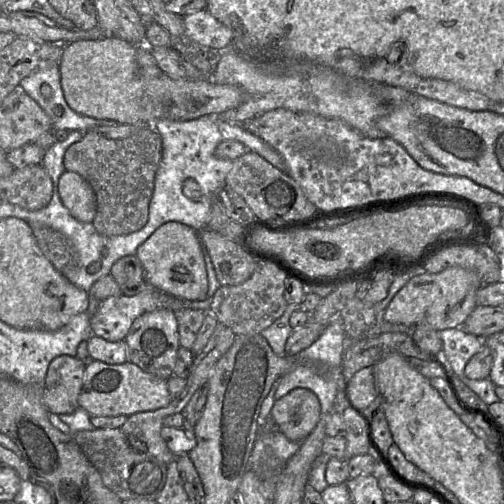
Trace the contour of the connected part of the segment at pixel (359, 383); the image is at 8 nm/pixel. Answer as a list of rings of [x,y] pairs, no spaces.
[[[374,366],[359,370],[347,382],[346,387],[352,406],[363,410],[372,419],[381,405],[381,396],[374,378]]]

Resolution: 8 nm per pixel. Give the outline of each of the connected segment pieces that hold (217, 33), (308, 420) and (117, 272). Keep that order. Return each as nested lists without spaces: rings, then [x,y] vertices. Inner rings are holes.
[[[206,8],[183,16],[186,35],[202,45],[219,49],[230,48],[233,31],[215,18]]]
[[[295,388],[276,400],[271,419],[291,441],[303,442],[316,428],[321,417],[317,395],[306,388]]]
[[[135,255],[124,256],[117,260],[111,268],[110,275],[125,296],[131,297],[157,290],[149,282],[144,266]]]

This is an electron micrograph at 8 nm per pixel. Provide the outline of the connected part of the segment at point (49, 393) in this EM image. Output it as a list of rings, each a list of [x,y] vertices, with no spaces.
[[[61,355],[49,364],[43,384],[42,401],[50,413],[71,414],[79,408],[78,398],[83,386],[86,366],[77,357]]]

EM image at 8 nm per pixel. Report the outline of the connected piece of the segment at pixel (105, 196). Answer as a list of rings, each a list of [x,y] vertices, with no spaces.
[[[129,124],[129,125],[136,125],[139,127],[138,129],[135,130],[135,132],[131,136],[124,139],[110,139],[97,132],[88,131],[84,134],[83,138],[80,141],[69,146],[64,155],[63,163],[65,169],[67,171],[73,171],[78,173],[92,186],[97,199],[97,212],[92,223],[99,233],[106,236],[128,235],[142,229],[146,225],[149,218],[149,204],[153,197],[155,188],[156,172],[159,168],[162,158],[162,138],[161,135],[154,129],[154,125],[153,124]]]

